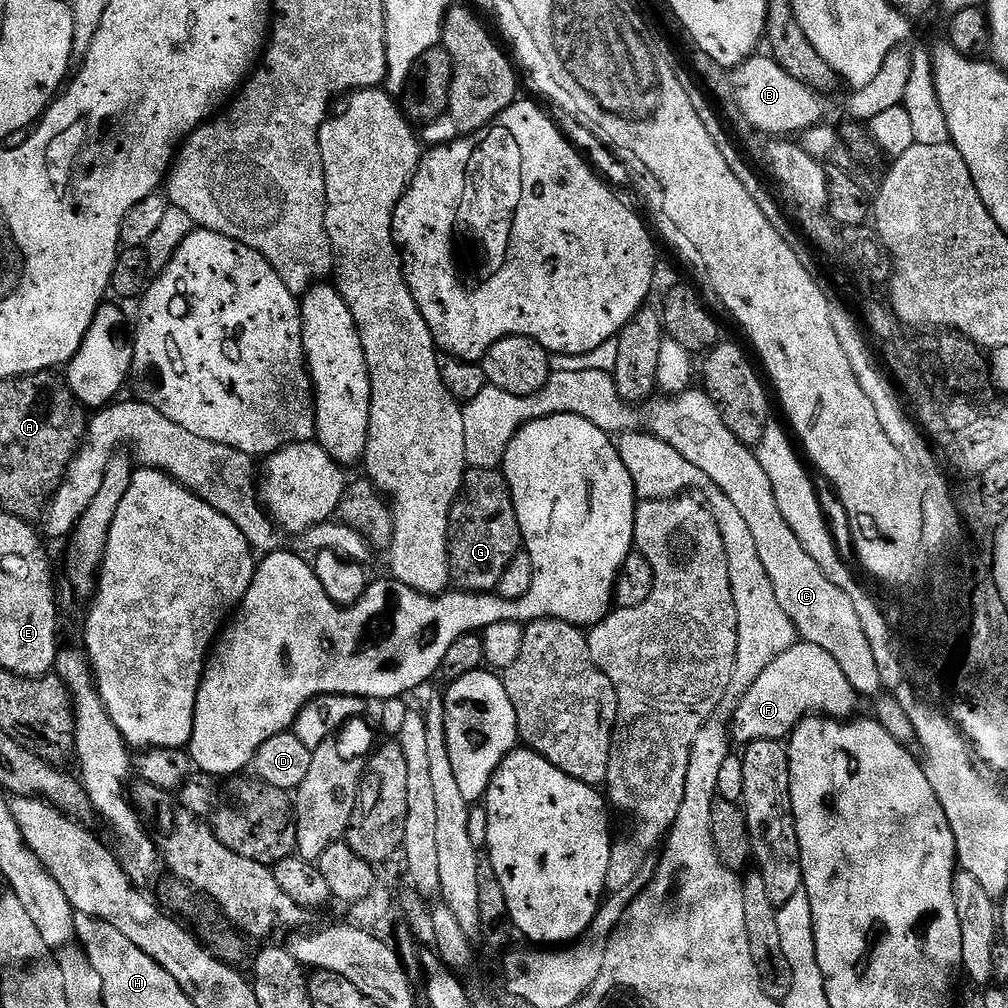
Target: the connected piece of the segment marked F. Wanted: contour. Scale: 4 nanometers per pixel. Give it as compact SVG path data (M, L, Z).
M794 643L760 671L760 677L741 698L736 717L730 720L731 739L735 743L737 740L740 746L747 746L753 740L787 741L792 731L808 716L819 714L847 721L859 713L856 711L862 703L860 693L850 686L842 666L838 666L822 646Z

